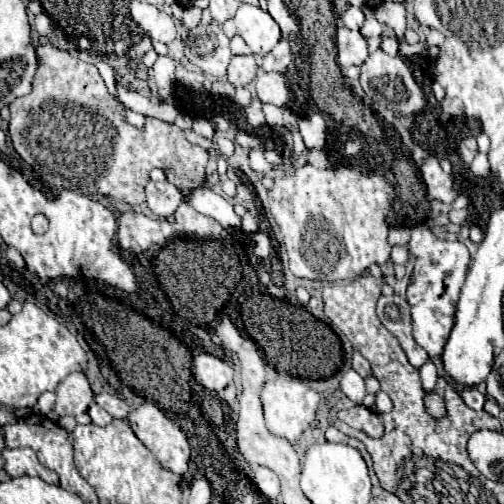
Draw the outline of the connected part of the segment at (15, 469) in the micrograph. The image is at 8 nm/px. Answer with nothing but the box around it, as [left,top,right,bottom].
[1,449,59,485]

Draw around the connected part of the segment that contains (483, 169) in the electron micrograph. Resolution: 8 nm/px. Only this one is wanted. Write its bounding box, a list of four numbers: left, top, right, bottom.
[471,153,489,177]

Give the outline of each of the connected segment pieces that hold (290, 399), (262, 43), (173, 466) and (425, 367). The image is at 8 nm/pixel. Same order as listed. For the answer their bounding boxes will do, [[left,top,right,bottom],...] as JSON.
[[261,373,321,443],[235,5,281,55],[127,403,191,477],[419,361,437,391]]

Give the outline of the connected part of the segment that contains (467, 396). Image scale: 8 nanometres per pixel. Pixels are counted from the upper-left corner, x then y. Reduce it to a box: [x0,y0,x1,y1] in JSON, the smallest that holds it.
[461,387,485,411]

